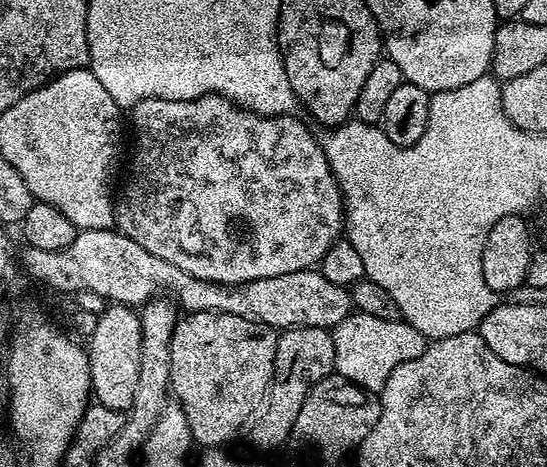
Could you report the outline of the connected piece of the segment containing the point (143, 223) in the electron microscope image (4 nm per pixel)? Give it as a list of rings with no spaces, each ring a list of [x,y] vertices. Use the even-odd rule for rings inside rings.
[[[209,93],[206,97],[191,99],[190,101],[143,99],[137,105],[132,106],[131,113],[133,113],[133,158],[129,161],[129,178],[125,181],[125,193],[118,192],[115,197],[115,228],[117,232],[135,239],[135,243],[139,243],[139,247],[143,247],[146,251],[151,251],[151,255],[155,255],[159,259],[163,259],[167,263],[171,263],[175,267],[187,271],[187,275],[191,275],[195,279],[214,281],[220,285],[242,285],[255,279],[271,279],[271,275],[287,275],[287,271],[303,271],[304,269],[320,266],[323,255],[327,255],[330,247],[342,236],[345,223],[345,201],[341,198],[341,192],[337,186],[335,175],[323,155],[320,140],[316,136],[313,138],[312,131],[300,121],[300,116],[264,117],[258,113],[251,112],[250,109],[242,109],[240,105],[234,105],[227,98],[220,97],[218,93]]]

